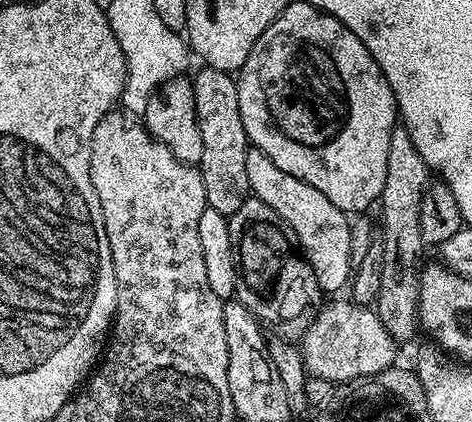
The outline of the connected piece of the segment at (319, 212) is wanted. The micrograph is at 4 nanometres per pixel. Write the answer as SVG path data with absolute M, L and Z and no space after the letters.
M251 148L245 156L245 168L249 175L249 188L254 197L259 198L293 232L299 241L299 249L303 251L303 257L313 268L313 276L317 276L319 289L324 292L339 290L348 285L353 277L353 263L349 256L349 228L351 223L348 215L339 210L333 204L333 200L328 200L322 192L317 192L313 184L305 184L297 176L289 176L289 172L281 172L265 152Z

